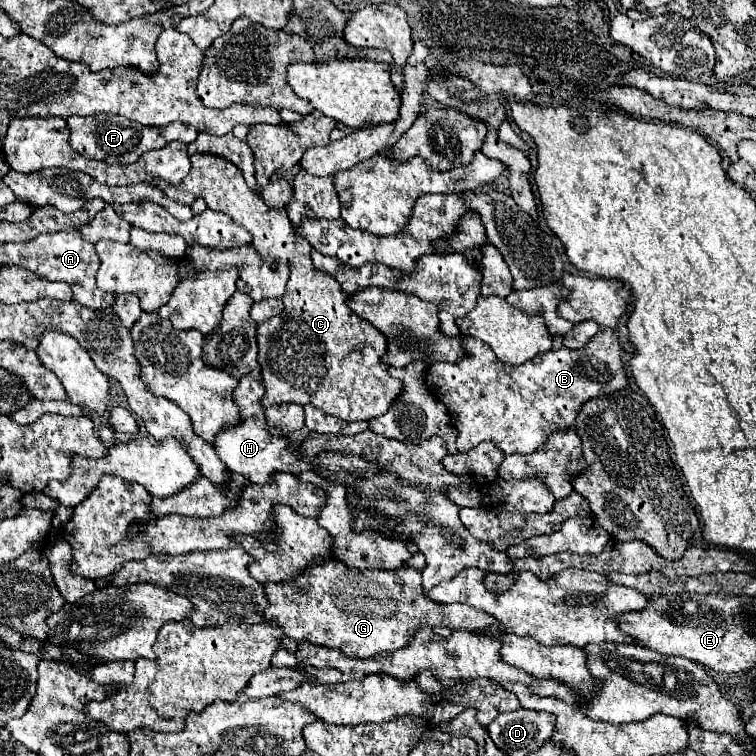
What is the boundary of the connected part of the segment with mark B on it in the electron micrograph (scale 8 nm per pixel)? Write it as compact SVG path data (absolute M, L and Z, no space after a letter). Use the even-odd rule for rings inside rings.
M602 329L602 331L598 331L596 337L592 337L592 341L588 341L588 345L584 345L584 349L576 349L576 351L574 351L574 349L562 347L562 349L558 349L558 351L542 353L542 357L536 357L536 359L532 359L532 361L528 361L528 363L524 363L524 365L518 365L518 367L500 363L500 361L494 357L492 349L490 349L484 341L480 341L480 339L462 337L462 347L466 349L466 351L464 351L464 359L460 359L458 363L438 361L438 363L434 363L434 365L428 369L428 373L426 373L426 385L428 385L430 393L432 393L438 401L442 401L442 403L446 405L448 415L450 415L454 427L458 429L458 441L456 441L456 445L458 445L458 451L460 451L460 453L468 453L468 449L474 449L476 445L480 445L480 443L484 443L484 441L492 441L492 443L494 443L502 453L506 453L506 455L508 455L508 453L534 453L536 449L540 449L540 445L544 445L546 437L550 437L552 433L558 433L558 431L564 431L564 429L570 429L570 427L572 427L572 423L574 423L574 419L576 419L576 413L580 411L580 407L582 407L584 401L594 399L594 397L602 397L602 395L608 395L608 393L612 393L612 391L618 391L618 389L624 389L624 387L626 387L626 373L624 373L624 363L622 363L622 357L620 357L622 347L620 347L618 339L614 337L614 331L612 331L612 329Z

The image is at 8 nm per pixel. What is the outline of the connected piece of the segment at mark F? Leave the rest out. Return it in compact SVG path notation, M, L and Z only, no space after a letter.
M104 113L88 115L88 117L68 117L66 121L70 127L70 145L74 151L78 151L82 157L116 163L116 165L134 163L142 153L152 151L152 149L162 149L164 145L172 141L192 143L198 137L198 131L192 129L192 125L172 123L160 129L152 129L152 127L144 127L140 123L128 121L120 115L104 115Z

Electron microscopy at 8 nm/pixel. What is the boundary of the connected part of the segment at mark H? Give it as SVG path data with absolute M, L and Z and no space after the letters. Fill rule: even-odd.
M242 377L240 385L234 389L232 393L232 401L236 401L238 409L240 409L240 423L234 425L232 429L222 429L216 435L214 441L214 449L216 455L220 457L220 461L224 461L224 465L228 465L230 471L236 471L244 477L248 477L252 483L264 485L268 483L270 475L276 471L286 471L286 473L302 473L312 469L314 463L306 463L304 457L298 457L296 449L290 449L284 435L276 435L272 437L268 433L268 425L266 425L266 417L264 417L264 407L260 403L264 395L264 385L252 377Z

